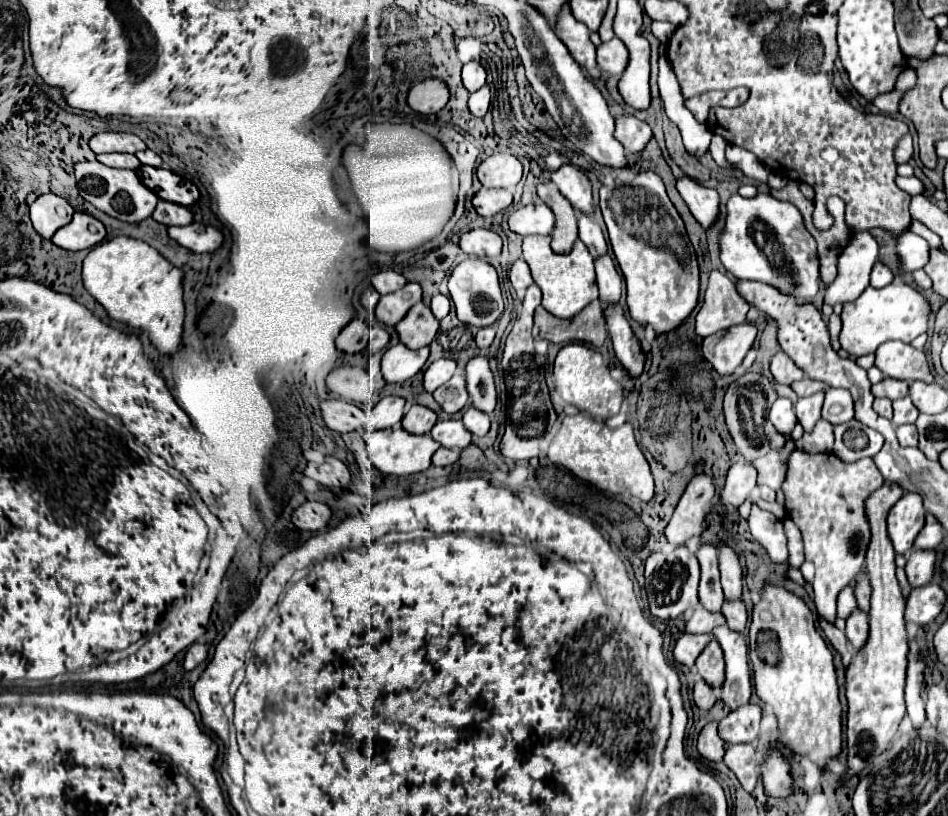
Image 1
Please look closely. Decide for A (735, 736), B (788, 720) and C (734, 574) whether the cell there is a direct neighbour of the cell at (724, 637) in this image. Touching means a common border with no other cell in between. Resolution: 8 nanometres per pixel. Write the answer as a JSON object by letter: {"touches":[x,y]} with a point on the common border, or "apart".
{"A":{"touches":[739,706]},"B":{"touches":[749,663]},"C":"apart"}

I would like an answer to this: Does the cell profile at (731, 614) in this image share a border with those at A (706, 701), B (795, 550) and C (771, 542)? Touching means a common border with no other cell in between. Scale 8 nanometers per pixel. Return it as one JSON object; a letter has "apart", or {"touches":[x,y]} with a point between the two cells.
{"A":"apart","B":"apart","C":"apart"}

